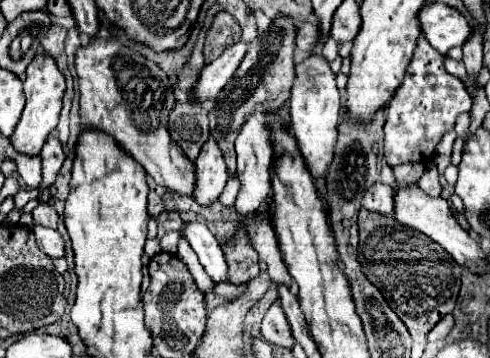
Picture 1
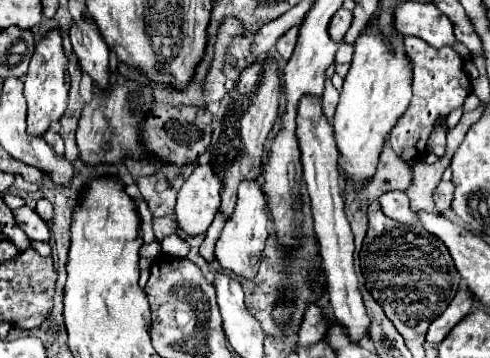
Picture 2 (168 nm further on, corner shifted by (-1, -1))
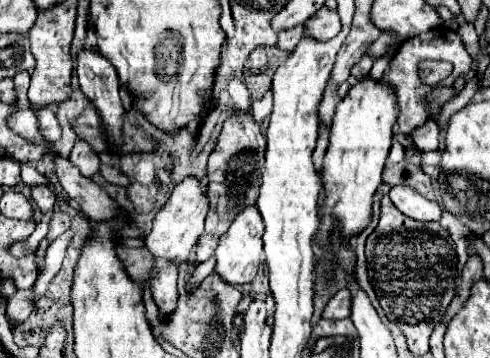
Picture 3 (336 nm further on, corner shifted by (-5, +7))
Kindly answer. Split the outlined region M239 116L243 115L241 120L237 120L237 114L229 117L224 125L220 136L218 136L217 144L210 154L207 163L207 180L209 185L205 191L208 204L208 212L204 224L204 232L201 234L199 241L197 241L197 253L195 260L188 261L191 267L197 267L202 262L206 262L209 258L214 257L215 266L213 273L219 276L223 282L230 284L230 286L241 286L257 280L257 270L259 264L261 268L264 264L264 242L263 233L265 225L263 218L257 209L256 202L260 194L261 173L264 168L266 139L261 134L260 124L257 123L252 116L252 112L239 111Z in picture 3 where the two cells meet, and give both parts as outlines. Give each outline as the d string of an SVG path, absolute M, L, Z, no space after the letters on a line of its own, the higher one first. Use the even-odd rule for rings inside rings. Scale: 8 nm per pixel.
M239 111L241 120L237 120L237 114L229 117L224 125L217 144L210 154L207 163L207 180L209 185L205 191L208 204L208 212L204 224L204 232L197 241L197 253L195 260L188 261L191 267L197 267L202 262L214 257L219 238L231 227L232 221L243 208L256 205L260 194L261 173L264 168L266 139L261 134L260 124L252 116L252 112Z
M256 205L243 208L232 221L231 227L219 238L218 246L214 252L215 266L213 273L230 286L241 286L257 280L259 264L264 264L263 233L265 225Z

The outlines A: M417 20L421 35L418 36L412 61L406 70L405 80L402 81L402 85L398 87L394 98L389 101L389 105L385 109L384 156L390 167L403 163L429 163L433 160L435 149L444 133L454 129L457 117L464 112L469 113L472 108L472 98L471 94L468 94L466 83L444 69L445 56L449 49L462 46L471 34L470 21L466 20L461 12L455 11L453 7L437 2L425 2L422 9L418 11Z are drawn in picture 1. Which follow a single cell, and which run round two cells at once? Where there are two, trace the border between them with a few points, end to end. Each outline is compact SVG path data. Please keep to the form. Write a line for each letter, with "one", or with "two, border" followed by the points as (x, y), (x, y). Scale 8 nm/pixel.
A: two, border (421, 32), (438, 51), (445, 55)

